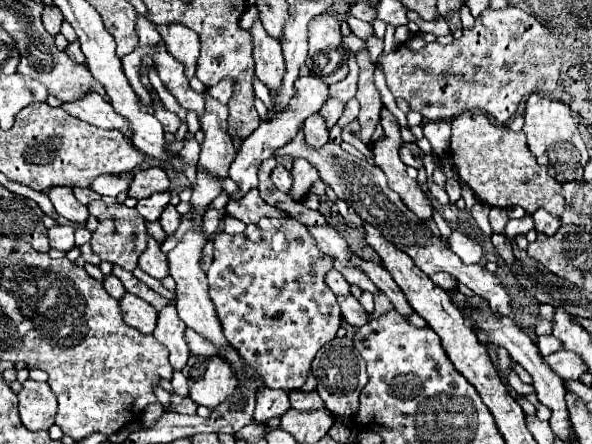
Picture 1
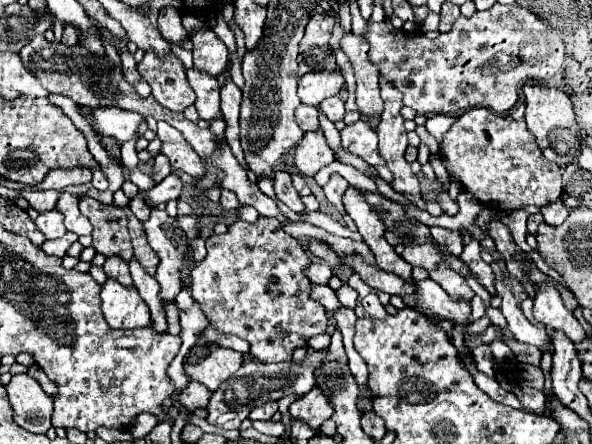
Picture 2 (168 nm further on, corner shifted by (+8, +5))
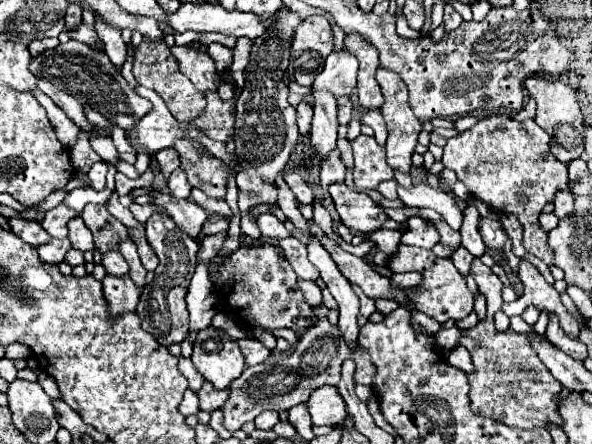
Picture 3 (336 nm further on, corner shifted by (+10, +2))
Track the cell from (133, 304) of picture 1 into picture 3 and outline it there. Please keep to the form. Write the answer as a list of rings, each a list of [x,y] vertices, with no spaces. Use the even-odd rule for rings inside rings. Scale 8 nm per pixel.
[[[107,275],[103,279],[103,293],[105,293],[105,301],[107,301],[109,319],[115,321],[117,317],[121,317],[125,313],[135,311],[141,289],[137,289],[137,285],[133,285],[133,281],[129,277],[119,279],[119,277]]]

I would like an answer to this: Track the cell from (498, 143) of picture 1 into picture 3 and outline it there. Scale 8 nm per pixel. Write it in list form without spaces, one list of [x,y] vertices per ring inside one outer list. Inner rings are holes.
[[[491,115],[485,119],[479,119],[471,129],[449,137],[447,145],[443,147],[443,159],[441,163],[449,169],[453,169],[457,173],[457,179],[461,183],[465,183],[465,187],[469,189],[469,193],[487,203],[489,207],[493,207],[499,213],[513,213],[519,223],[523,225],[523,247],[527,249],[527,253],[539,257],[543,263],[551,265],[553,259],[553,251],[547,247],[547,233],[541,229],[537,217],[541,213],[541,209],[551,203],[555,199],[557,191],[567,189],[567,165],[559,163],[551,151],[549,151],[549,135],[533,121],[515,121],[507,115]]]

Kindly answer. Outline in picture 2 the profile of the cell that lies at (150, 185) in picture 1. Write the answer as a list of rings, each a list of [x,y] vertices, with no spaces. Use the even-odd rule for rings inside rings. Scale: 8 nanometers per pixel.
[[[157,154],[155,156],[155,166],[153,166],[153,180],[161,182],[165,176],[171,174],[171,162],[165,154]]]

